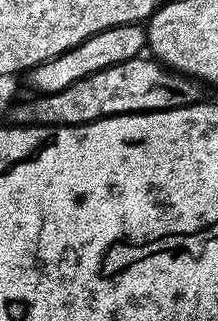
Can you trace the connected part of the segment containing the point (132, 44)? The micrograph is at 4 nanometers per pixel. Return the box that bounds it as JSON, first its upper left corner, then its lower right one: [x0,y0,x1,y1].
[27,24,147,94]

